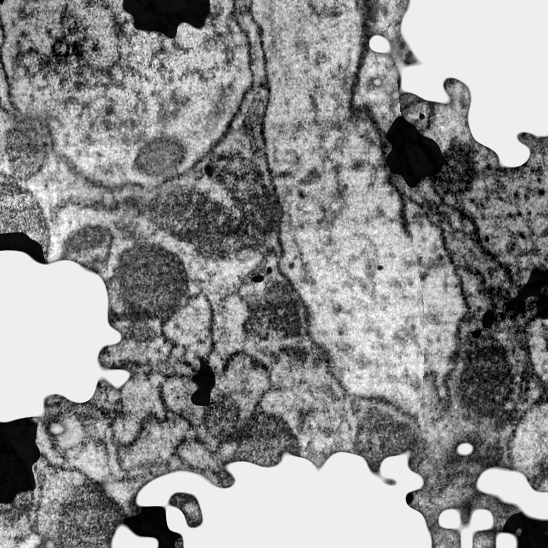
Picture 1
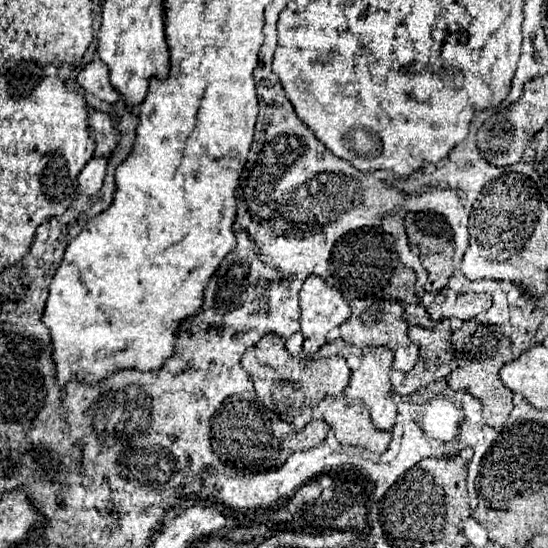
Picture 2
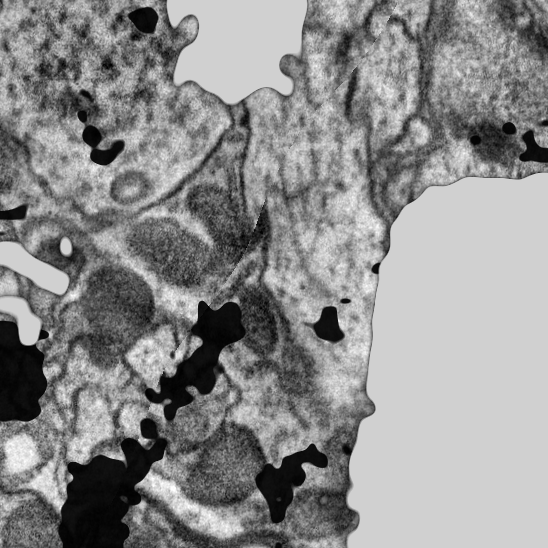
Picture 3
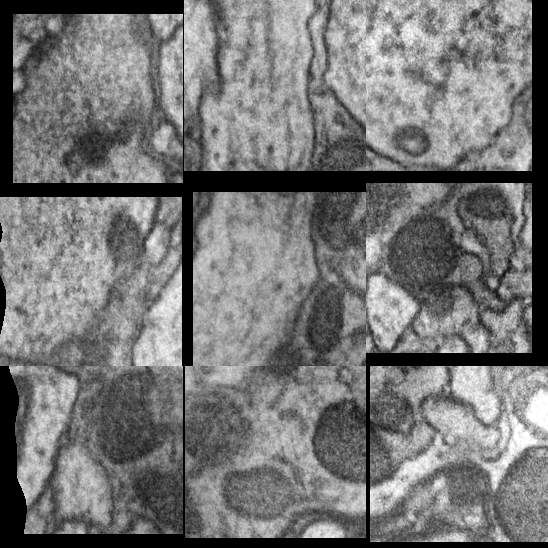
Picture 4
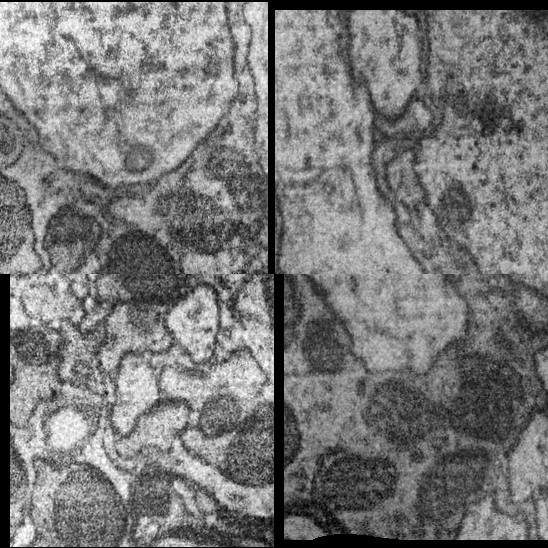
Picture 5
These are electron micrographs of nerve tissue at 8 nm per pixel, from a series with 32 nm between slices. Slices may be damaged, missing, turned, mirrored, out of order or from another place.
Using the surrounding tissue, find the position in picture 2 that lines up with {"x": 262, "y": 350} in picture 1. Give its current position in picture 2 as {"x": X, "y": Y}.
{"x": 249, "y": 330}

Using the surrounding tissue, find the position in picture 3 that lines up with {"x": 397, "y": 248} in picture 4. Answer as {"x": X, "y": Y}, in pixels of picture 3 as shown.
{"x": 145, "y": 296}

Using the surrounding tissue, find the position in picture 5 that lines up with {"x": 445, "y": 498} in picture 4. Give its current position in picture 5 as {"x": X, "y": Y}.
{"x": 175, "y": 506}

